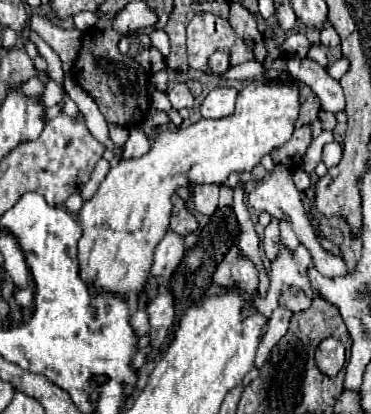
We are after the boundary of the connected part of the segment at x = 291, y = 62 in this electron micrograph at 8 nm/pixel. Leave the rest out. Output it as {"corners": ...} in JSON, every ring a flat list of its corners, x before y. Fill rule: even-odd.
{"corners":[[276,59,272,69,286,71,298,81,304,81,320,99,324,111,338,113,344,109,344,93,336,79,332,79,322,65,312,59]]}

